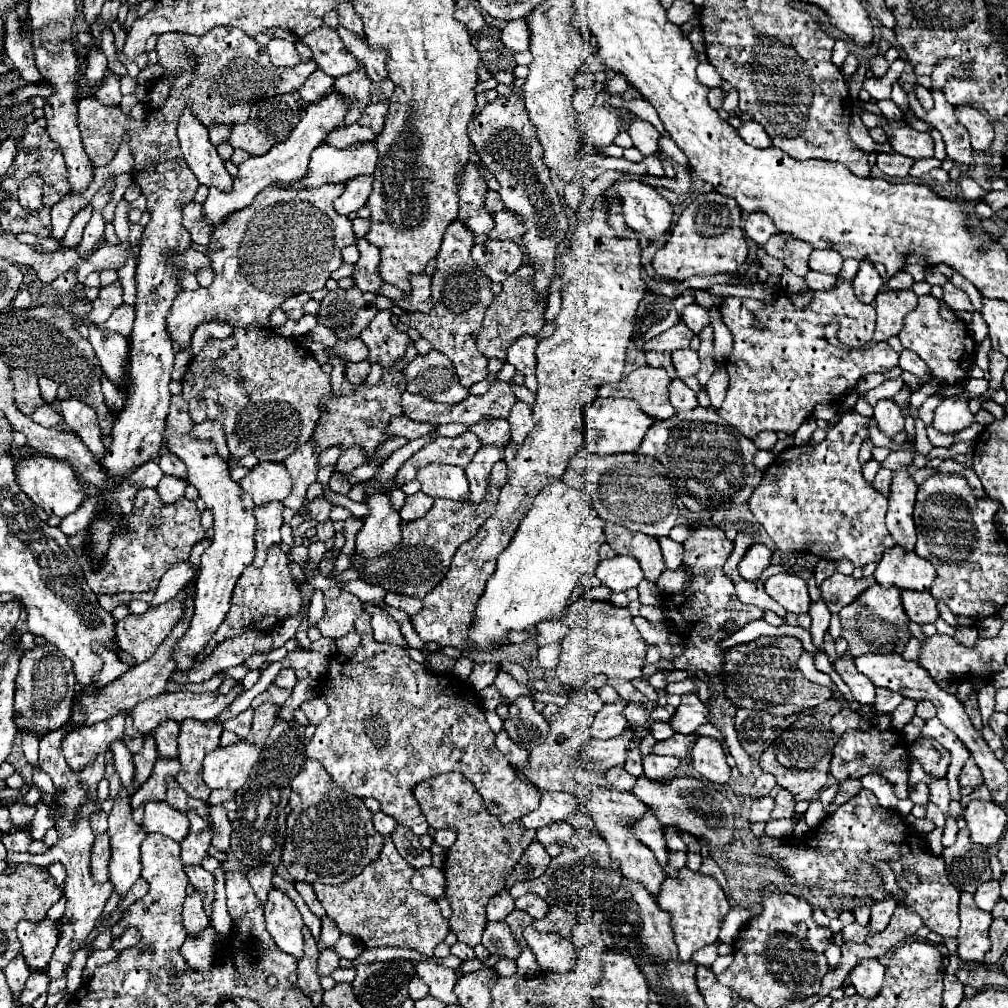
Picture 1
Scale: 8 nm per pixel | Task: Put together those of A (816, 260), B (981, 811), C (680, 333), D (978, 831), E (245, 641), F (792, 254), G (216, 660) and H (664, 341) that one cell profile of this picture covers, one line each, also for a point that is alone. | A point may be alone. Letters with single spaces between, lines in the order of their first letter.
A
B D
C H
E G
F

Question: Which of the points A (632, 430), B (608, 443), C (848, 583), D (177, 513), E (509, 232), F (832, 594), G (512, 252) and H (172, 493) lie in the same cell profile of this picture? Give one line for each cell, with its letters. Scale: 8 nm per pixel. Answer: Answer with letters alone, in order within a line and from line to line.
A B
C F
D
E
G
H

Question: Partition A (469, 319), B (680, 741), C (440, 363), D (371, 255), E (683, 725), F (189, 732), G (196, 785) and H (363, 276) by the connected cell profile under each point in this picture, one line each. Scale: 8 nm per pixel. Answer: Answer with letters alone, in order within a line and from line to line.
A
B
C
D H
E
F G

